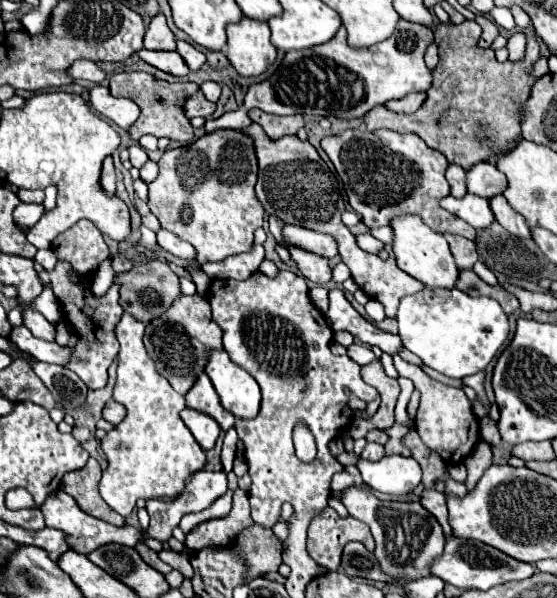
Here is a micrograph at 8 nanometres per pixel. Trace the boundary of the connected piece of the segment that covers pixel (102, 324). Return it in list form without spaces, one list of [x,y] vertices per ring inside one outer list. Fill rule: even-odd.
[[[58,261],[56,269],[52,273],[40,271],[40,279],[44,281],[44,285],[50,285],[54,289],[54,293],[62,305],[64,317],[70,321],[70,325],[80,335],[76,349],[74,349],[72,363],[68,363],[68,369],[74,371],[86,383],[88,389],[98,389],[108,383],[108,367],[118,353],[118,343],[116,343],[114,331],[116,331],[116,325],[118,325],[124,311],[118,305],[118,289],[114,285],[110,287],[110,291],[102,299],[98,299],[90,291],[90,277],[88,275],[82,275],[80,283],[70,283],[66,277],[68,271],[72,271],[72,267],[64,261]]]

